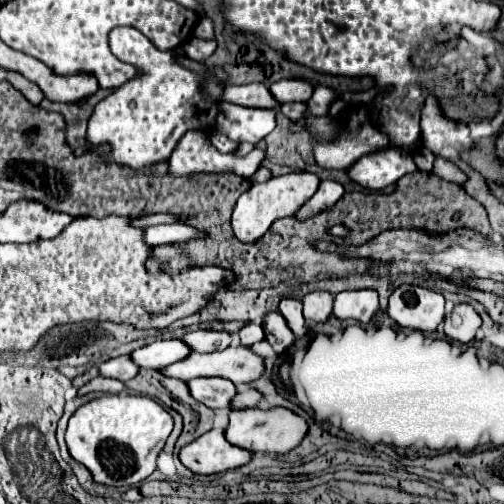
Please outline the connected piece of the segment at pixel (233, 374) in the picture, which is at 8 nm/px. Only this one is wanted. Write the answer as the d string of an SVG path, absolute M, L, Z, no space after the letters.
M227 347L223 351L217 351L217 353L191 353L187 359L183 361L177 361L169 367L163 369L163 375L167 377L177 377L177 379L183 379L183 381L189 381L193 377L225 377L229 381L233 381L235 385L239 383L253 383L257 381L259 377L263 377L265 373L265 359L261 355L257 355L255 351L247 349L247 347Z

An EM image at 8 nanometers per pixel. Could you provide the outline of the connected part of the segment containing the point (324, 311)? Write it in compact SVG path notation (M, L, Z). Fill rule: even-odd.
M313 291L313 293L307 293L301 301L303 301L303 315L311 325L325 323L329 319L331 309L333 309L333 295L331 293Z

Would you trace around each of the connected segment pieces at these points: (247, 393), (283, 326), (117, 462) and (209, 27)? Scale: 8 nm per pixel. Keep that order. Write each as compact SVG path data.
M241 385L239 393L235 395L233 403L231 403L233 409L245 409L245 407L265 407L265 397L253 389L251 385Z
M269 313L265 317L265 339L267 343L273 347L273 351L277 355L285 355L291 351L293 343L295 343L295 335L291 333L291 329L287 327L287 323L283 321L283 315L281 313Z
M101 395L73 413L65 441L71 457L83 463L95 481L113 487L131 487L157 469L157 457L171 431L173 417L155 399L145 395Z
M201 17L195 27L195 37L199 39L213 39L213 21L209 17Z

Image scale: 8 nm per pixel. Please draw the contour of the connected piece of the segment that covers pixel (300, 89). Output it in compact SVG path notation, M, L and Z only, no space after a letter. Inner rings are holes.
M281 79L281 81L273 83L269 87L269 91L281 103L285 103L285 101L307 101L313 93L313 89L309 89L309 83L305 85L305 83L295 81L295 79Z

